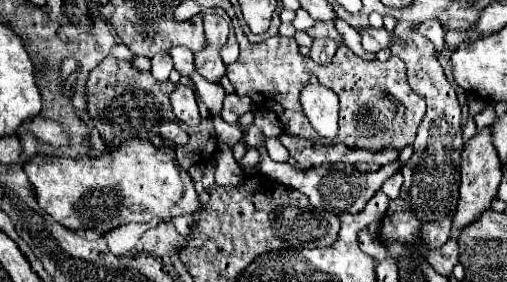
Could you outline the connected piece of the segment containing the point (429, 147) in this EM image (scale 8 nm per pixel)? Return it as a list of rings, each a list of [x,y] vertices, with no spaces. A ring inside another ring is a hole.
[[[399,22],[393,30],[399,42],[393,44],[393,56],[399,56],[407,64],[409,86],[417,90],[419,96],[427,102],[427,114],[419,126],[415,152],[411,160],[403,166],[401,174],[405,178],[401,196],[389,202],[387,216],[381,224],[381,236],[393,238],[401,244],[409,242],[417,246],[419,230],[421,244],[427,248],[441,248],[443,242],[451,236],[451,224],[459,200],[459,156],[463,150],[463,132],[461,132],[461,106],[457,102],[457,92],[449,84],[439,60],[433,56],[433,42],[411,30],[411,22]]]

